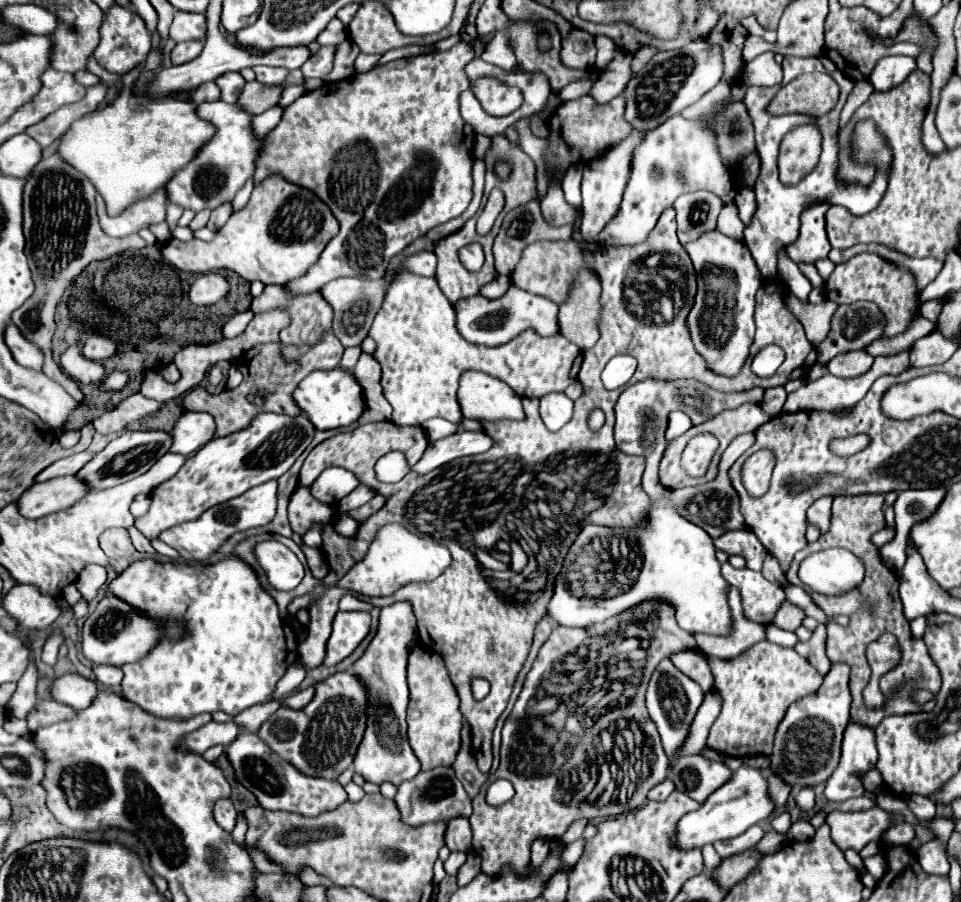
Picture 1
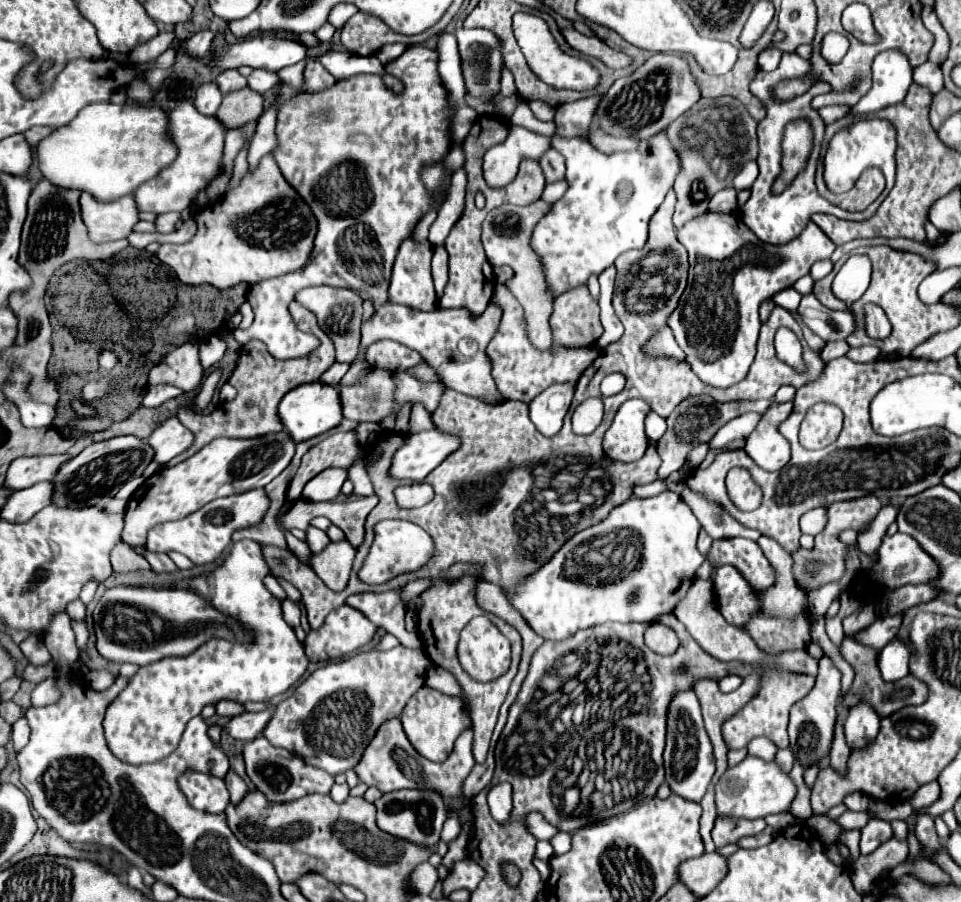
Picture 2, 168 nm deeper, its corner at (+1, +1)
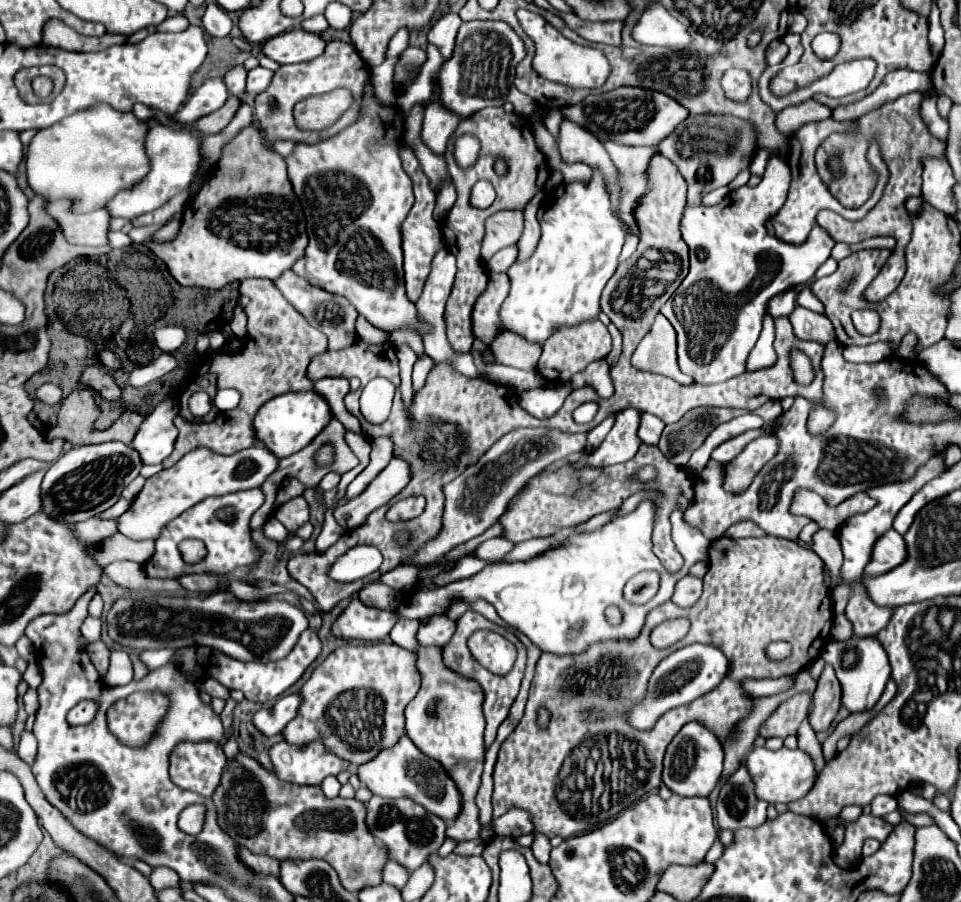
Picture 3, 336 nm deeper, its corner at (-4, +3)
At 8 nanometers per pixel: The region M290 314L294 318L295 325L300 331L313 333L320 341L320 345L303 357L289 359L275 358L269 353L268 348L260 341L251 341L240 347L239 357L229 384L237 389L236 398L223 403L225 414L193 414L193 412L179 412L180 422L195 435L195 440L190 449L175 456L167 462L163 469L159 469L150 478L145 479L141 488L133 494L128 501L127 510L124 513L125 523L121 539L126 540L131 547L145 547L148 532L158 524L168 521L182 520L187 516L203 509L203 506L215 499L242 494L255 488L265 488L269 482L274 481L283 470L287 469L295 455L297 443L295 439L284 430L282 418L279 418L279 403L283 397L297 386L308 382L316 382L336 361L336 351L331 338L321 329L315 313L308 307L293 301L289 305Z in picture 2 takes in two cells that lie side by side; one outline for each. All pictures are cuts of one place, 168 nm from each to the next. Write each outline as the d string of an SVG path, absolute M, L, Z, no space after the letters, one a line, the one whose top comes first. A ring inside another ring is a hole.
M293 301L289 305L290 314L294 318L295 325L300 331L313 333L320 341L320 345L303 357L289 359L275 358L269 353L268 348L260 341L251 341L240 347L239 357L229 384L237 389L236 398L223 403L225 414L193 414L193 412L179 412L180 422L195 435L195 440L190 449L175 456L167 462L166 467L172 467L183 460L187 460L199 450L202 450L209 442L221 437L227 438L256 438L275 431L284 429L282 418L279 418L279 403L283 397L294 390L297 386L308 382L316 382L336 361L336 351L331 338L321 329L315 313L308 310L308 307Z
M286 430L271 432L256 436L256 438L227 438L221 437L209 442L196 454L179 462L179 464L159 469L150 478L145 479L141 488L133 494L128 501L127 510L124 513L125 523L121 539L126 540L131 547L145 547L148 532L158 524L168 521L182 520L187 516L203 509L203 506L215 499L242 494L255 488L265 488L269 482L274 481L283 470L287 469L295 455L295 439Z

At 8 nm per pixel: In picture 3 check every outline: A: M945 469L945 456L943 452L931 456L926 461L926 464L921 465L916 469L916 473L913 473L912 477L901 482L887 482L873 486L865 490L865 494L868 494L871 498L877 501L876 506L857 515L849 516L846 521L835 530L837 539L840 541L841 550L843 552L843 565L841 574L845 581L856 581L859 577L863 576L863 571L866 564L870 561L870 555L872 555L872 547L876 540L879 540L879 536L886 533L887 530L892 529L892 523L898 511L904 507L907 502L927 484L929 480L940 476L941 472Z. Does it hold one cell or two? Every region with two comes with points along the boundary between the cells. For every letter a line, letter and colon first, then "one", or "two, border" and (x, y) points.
A: one

